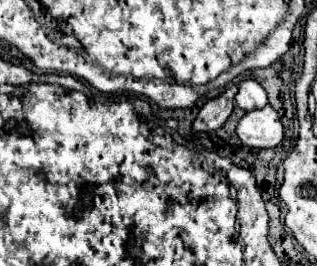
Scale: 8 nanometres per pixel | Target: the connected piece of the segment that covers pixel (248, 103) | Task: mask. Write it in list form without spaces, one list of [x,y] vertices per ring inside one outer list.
[[[243,80],[239,84],[239,92],[235,96],[235,102],[245,112],[259,110],[259,108],[267,106],[267,92],[263,90],[263,86],[257,80]]]

